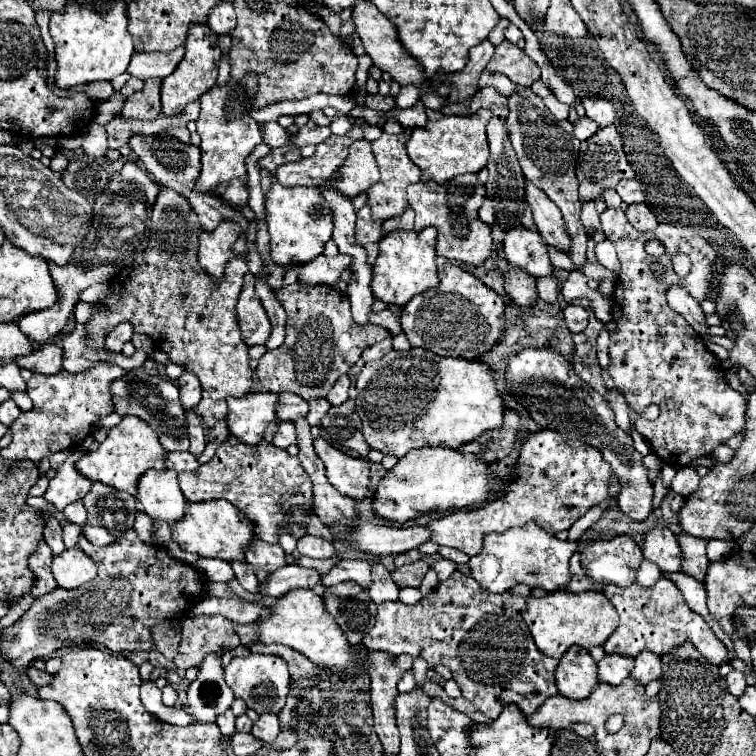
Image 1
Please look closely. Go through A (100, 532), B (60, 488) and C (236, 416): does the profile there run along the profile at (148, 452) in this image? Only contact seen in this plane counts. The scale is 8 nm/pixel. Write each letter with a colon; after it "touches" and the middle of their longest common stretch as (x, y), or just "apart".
A: touches (115, 487)
B: touches (79, 471)
C: apart

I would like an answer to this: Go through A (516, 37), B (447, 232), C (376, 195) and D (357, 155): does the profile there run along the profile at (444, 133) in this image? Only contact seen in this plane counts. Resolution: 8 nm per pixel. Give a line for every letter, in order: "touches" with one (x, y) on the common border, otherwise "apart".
A: apart
B: touches (447, 180)
C: touches (411, 160)
D: apart

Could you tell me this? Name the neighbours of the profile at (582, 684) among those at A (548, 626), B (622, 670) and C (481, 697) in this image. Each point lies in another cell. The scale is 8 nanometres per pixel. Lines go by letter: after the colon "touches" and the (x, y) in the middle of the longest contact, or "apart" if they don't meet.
A: touches (573, 646)
B: touches (597, 672)
C: touches (554, 677)

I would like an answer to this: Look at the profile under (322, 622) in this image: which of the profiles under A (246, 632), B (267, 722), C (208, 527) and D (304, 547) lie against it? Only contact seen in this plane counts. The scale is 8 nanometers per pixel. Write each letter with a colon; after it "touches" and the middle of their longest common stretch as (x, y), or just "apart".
A: touches (257, 631)
B: apart
C: apart
D: apart

